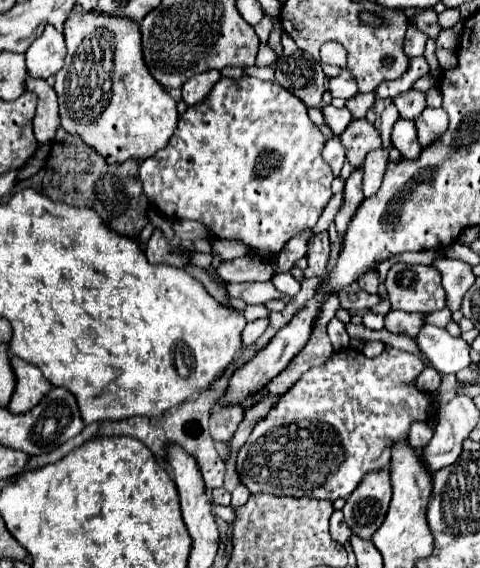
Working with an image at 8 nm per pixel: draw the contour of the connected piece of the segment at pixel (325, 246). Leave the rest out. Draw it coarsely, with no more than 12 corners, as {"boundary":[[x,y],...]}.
{"boundary":[[317,233],[309,241],[305,277],[319,277],[329,259],[329,237]]}

